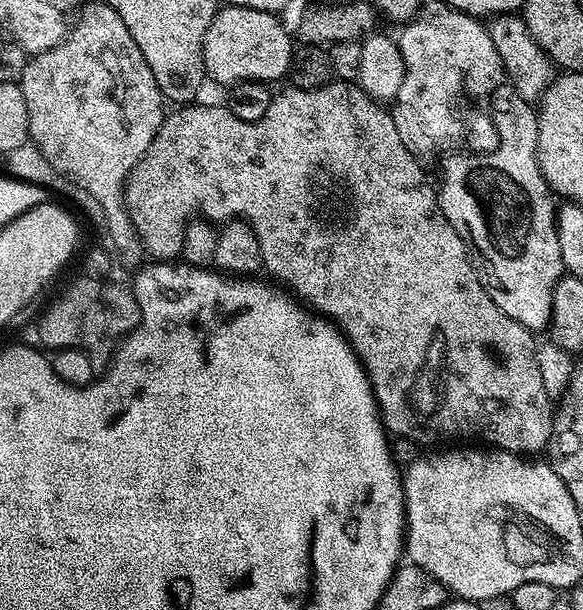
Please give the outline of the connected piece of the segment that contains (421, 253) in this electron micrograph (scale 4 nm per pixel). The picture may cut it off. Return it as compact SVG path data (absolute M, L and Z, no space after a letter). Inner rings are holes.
M336 79L329 84L319 87L318 89L299 89L296 87L285 87L282 93L278 92L274 96L271 107L267 107L267 111L263 115L263 119L258 121L244 121L236 115L231 115L228 104L221 105L197 105L198 103L185 103L168 114L165 120L161 122L159 131L155 135L155 139L151 139L151 147L147 147L147 151L143 155L143 159L139 159L139 163L135 163L135 167L129 172L129 178L125 181L125 196L123 203L127 207L129 217L133 220L133 226L137 228L137 233L141 236L141 243L146 254L149 253L154 262L157 263L173 263L181 256L181 249L185 246L185 229L189 226L190 221L201 218L210 223L224 223L234 219L246 221L255 231L255 235L259 239L259 247L261 248L261 264L264 272L269 272L268 276L272 278L278 286L284 287L298 301L304 303L314 313L330 320L340 329L343 336L349 340L349 345L355 351L355 355L360 359L365 367L365 373L369 376L369 382L373 385L373 394L377 400L377 407L381 411L381 420L385 423L385 428L394 438L406 437L418 443L424 441L441 441L444 437L478 437L486 446L492 447L497 451L508 451L518 455L537 455L537 453L548 446L551 435L553 434L553 419L555 416L554 402L547 395L547 391L543 391L543 378L539 376L539 363L535 363L534 334L530 330L525 329L519 323L515 323L515 319L511 319L511 315L507 315L503 311L499 311L499 307L495 307L495 299L491 299L491 295L487 295L487 291L483 287L483 283L479 279L479 275L473 269L473 261L469 257L469 249L463 243L463 239L459 235L459 231L455 231L455 227L451 227L451 223L447 219L447 215L443 215L441 203L439 200L438 190L431 182L425 178L425 169L420 165L418 154L412 153L403 143L403 139L399 139L399 131L395 131L395 119L392 112L384 104L378 103L372 99L361 89L357 83L348 81L338 81Z

